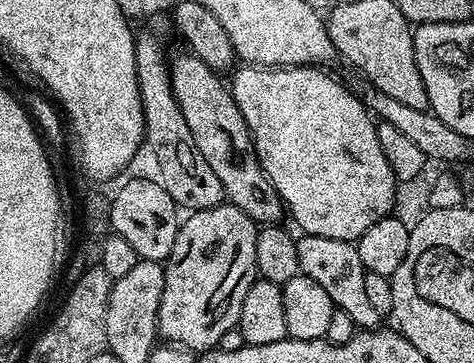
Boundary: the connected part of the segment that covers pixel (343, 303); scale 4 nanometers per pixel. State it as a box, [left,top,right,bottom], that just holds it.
[297,234,380,328]

